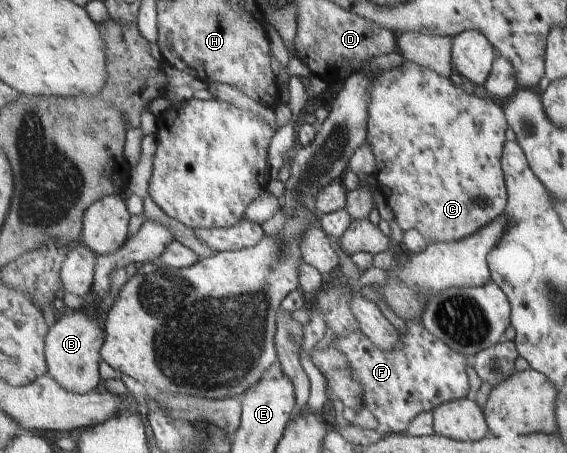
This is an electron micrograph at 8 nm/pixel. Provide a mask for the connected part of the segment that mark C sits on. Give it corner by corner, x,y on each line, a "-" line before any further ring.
406,60
401,67
381,72
379,77
373,79
373,85
369,89
369,133
368,142
375,153
375,161
377,161
377,170
375,177
380,184
380,191
385,198
386,203
392,209
394,220
399,228
404,232
410,229
419,231
423,238
428,234
432,239
426,239
427,244
437,243
455,243
461,241
469,235
475,235
477,231
481,231
485,225
489,225
491,221
495,221
497,217
501,217
506,213
508,207
508,182
506,181
505,171
503,169
503,156
505,153
506,139
505,131
509,129
510,124
505,117
505,110
499,107
495,101
490,98
481,99
475,94
467,93
457,87
449,77
439,75
431,69
425,69
417,63

